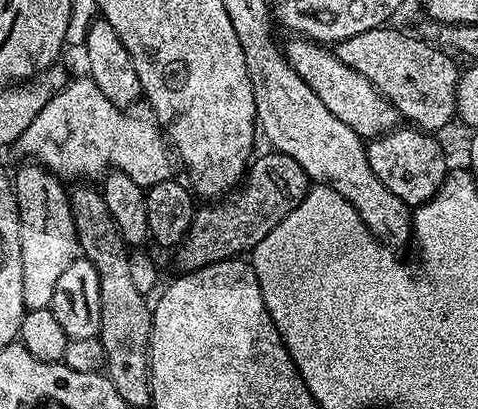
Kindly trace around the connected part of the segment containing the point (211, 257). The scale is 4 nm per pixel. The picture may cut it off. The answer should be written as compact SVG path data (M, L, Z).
M258 153L248 163L247 173L239 188L234 189L224 201L202 205L205 207L194 213L185 239L175 250L178 271L198 270L212 262L222 262L225 258L248 255L260 244L263 236L271 232L271 228L278 226L305 199L311 183L303 168L299 168L291 156L268 153Z

